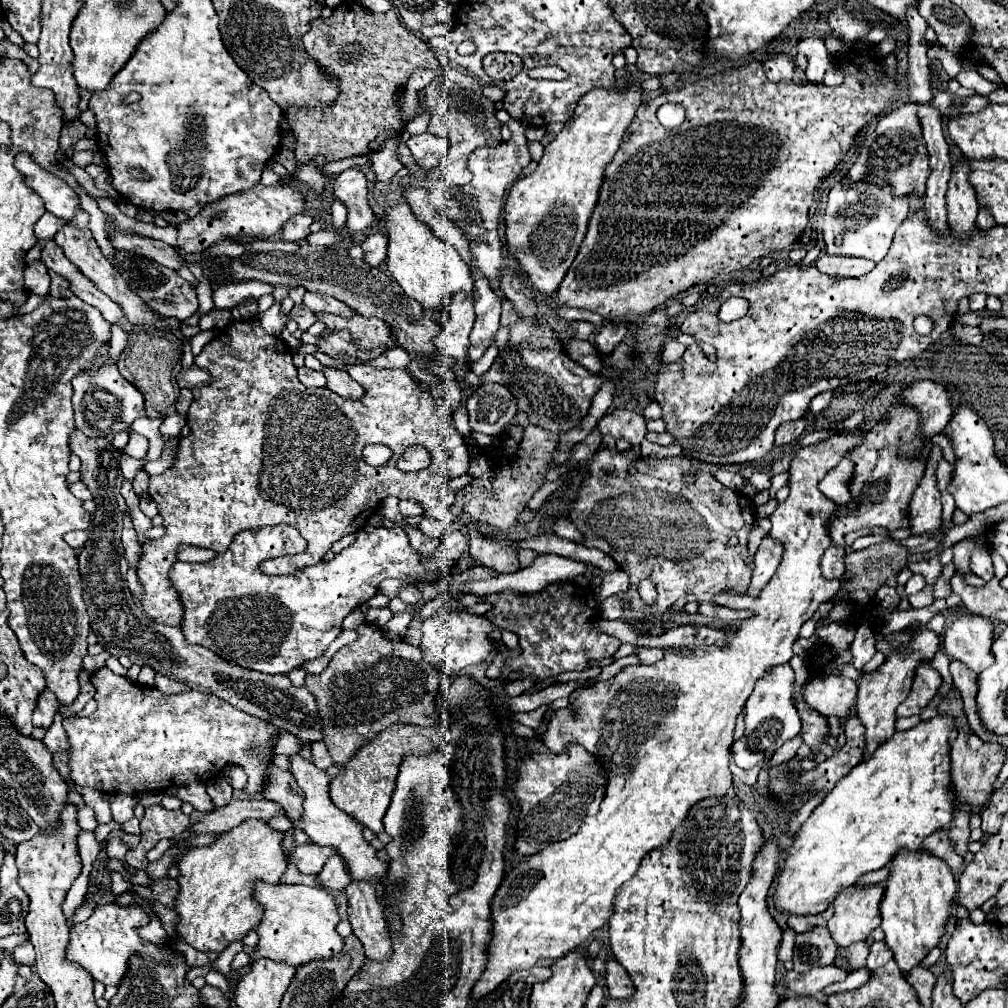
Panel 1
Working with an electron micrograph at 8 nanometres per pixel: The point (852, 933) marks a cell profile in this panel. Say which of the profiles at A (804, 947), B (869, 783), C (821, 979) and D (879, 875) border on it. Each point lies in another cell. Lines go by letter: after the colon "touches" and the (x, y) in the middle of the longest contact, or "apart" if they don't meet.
A: touches (832, 937)
B: touches (840, 892)
C: apart
D: touches (867, 885)

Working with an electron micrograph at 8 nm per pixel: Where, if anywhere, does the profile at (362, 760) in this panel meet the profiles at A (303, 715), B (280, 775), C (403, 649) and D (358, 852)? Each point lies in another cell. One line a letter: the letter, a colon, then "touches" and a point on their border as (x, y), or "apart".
A: apart
B: apart
C: touches (384, 730)
D: touches (338, 807)

